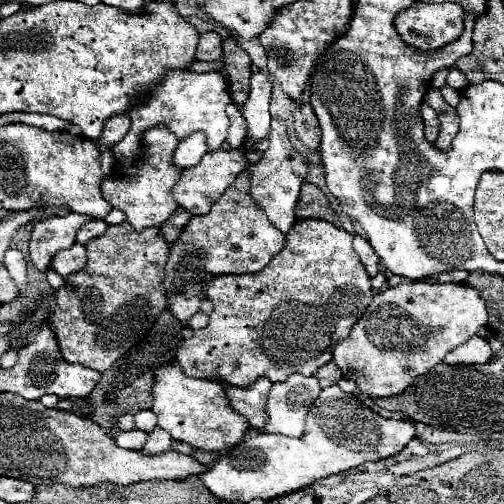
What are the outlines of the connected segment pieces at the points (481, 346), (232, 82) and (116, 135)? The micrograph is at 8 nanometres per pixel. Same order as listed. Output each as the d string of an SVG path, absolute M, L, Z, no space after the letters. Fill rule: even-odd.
M475 334L465 344L451 350L443 358L443 362L447 362L447 364L457 364L457 362L461 362L461 364L485 364L491 356L493 356L493 350L489 348L487 338L481 338Z
M233 40L223 44L223 64L229 80L229 94L237 106L243 106L249 96L251 78L251 58Z
M115 114L111 116L107 122L105 122L105 130L101 134L101 140L95 140L95 144L99 148L109 148L113 146L115 142L123 140L123 136L129 132L131 128L131 120L129 120L129 114Z

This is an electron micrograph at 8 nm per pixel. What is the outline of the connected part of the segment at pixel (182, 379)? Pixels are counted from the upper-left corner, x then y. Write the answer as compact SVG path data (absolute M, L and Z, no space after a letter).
M177 362L167 364L165 368L161 368L161 372L157 372L151 410L157 414L159 426L167 430L173 440L209 452L221 452L225 448L237 446L251 428L249 422L231 408L221 382L189 378Z

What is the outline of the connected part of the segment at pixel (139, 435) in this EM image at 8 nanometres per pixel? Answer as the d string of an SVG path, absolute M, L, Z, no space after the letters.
M129 430L129 432L119 432L117 434L117 444L121 448L129 448L129 450L141 450L145 440L147 440L147 432L143 430Z

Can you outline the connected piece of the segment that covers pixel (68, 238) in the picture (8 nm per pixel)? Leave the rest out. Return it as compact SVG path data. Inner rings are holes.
M69 212L67 216L53 216L37 222L29 242L31 262L35 264L35 268L49 268L53 256L59 250L67 250L75 244L77 230L87 222L91 222L91 216L73 212Z

